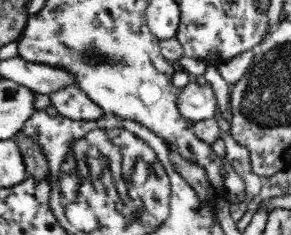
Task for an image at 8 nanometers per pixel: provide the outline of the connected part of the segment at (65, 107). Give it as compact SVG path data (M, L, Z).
M70 84L50 95L50 103L60 116L76 121L96 121L106 114L77 84Z

